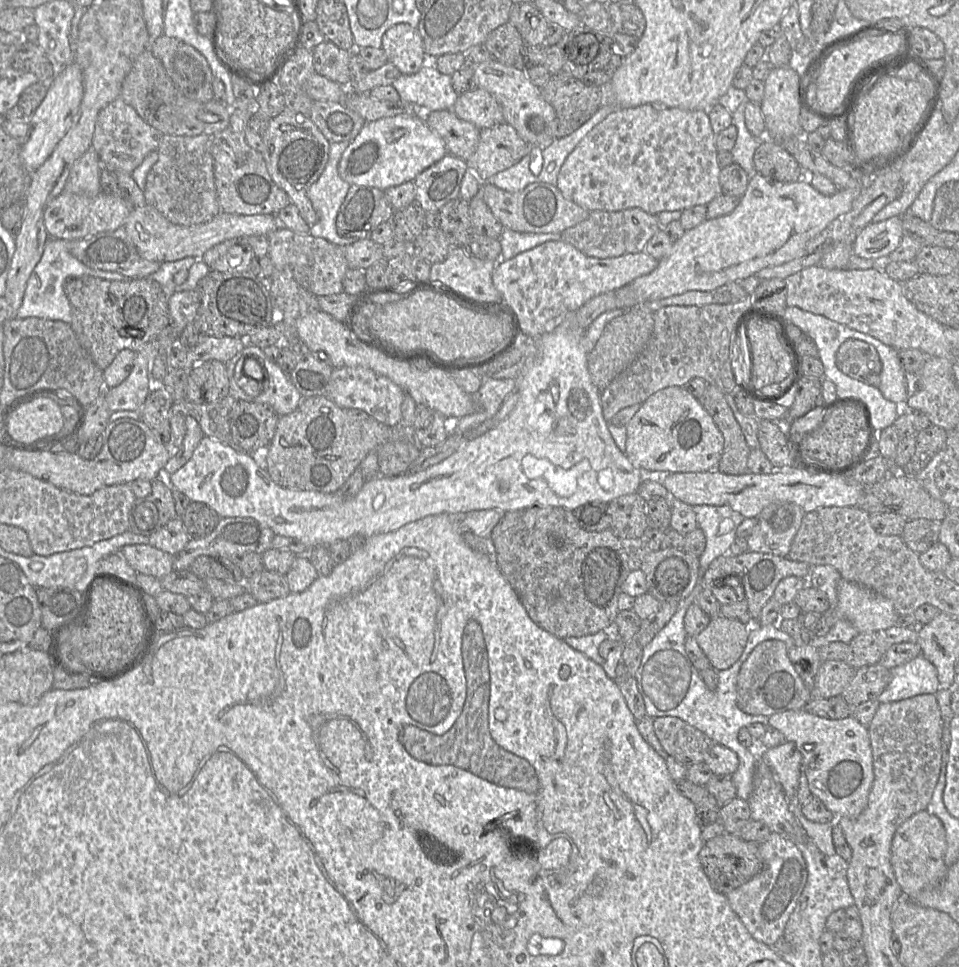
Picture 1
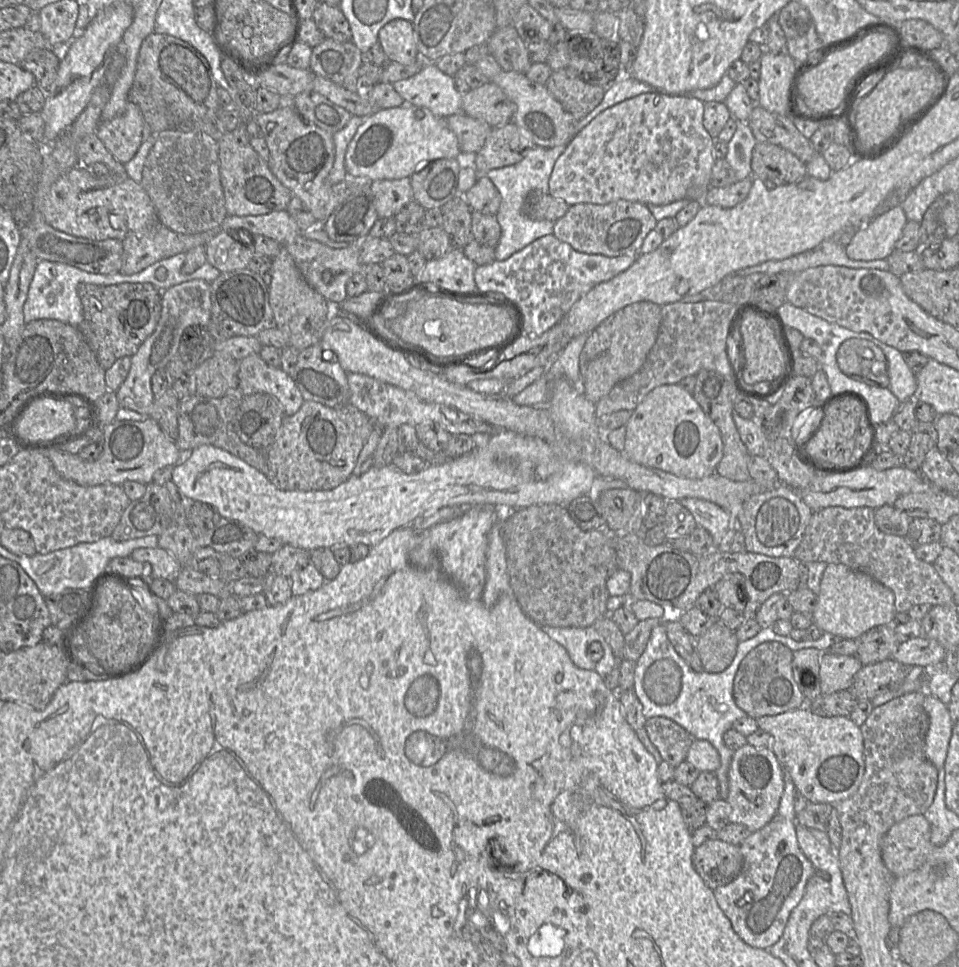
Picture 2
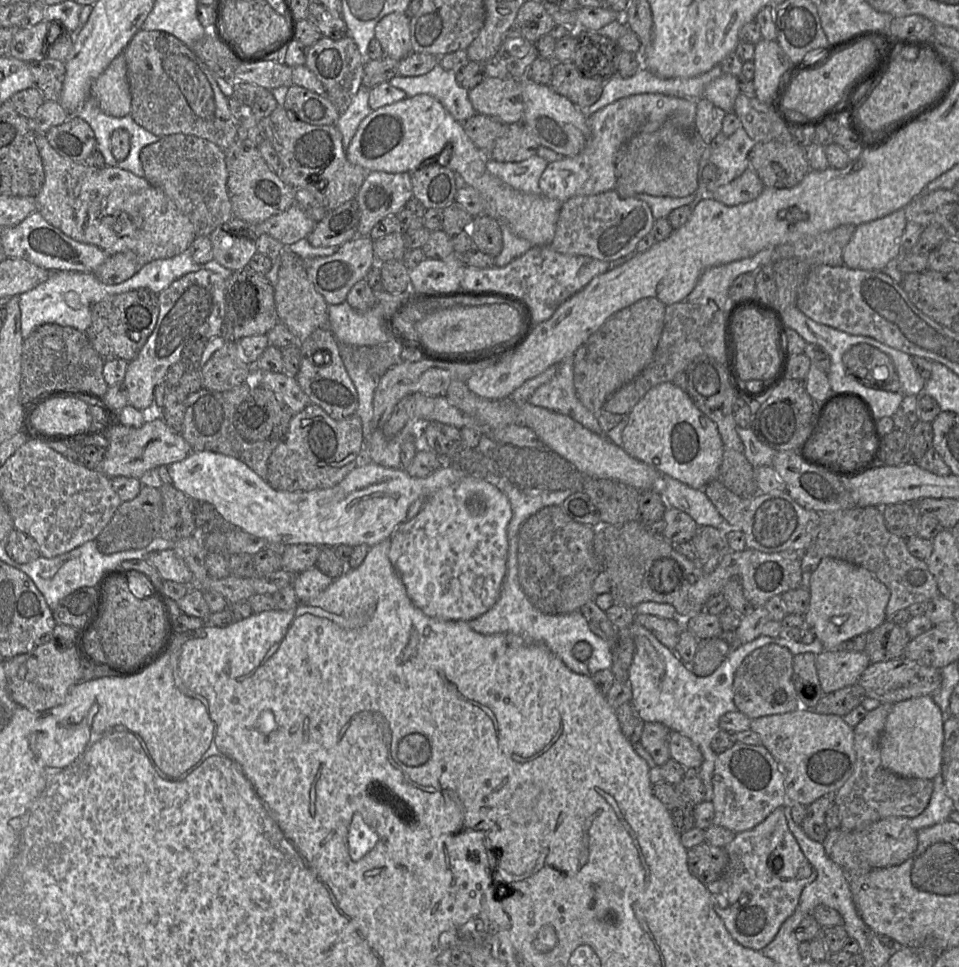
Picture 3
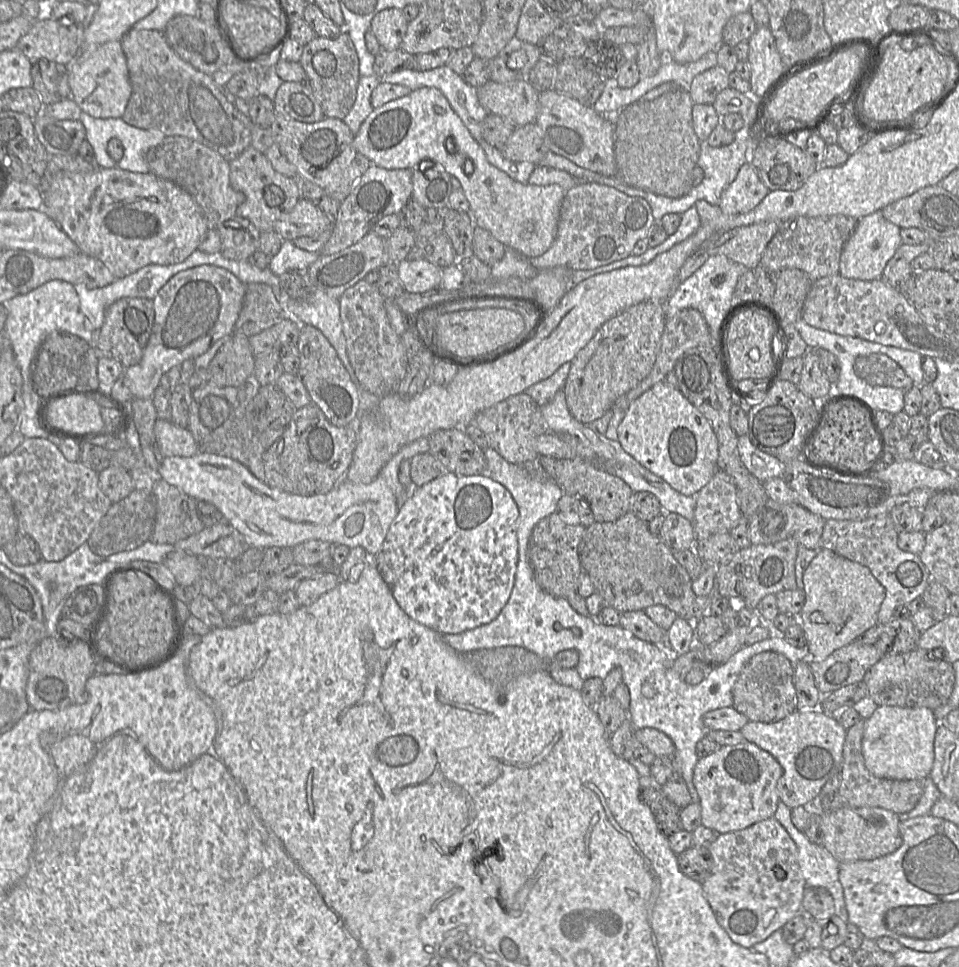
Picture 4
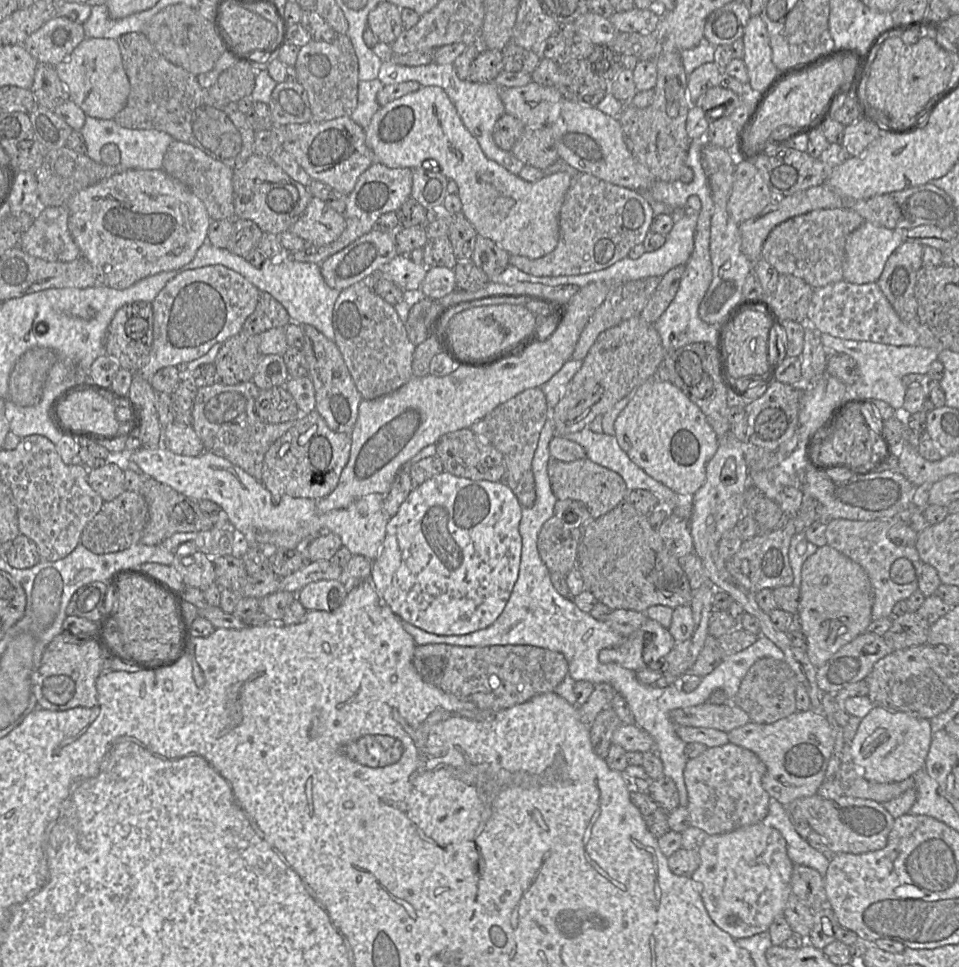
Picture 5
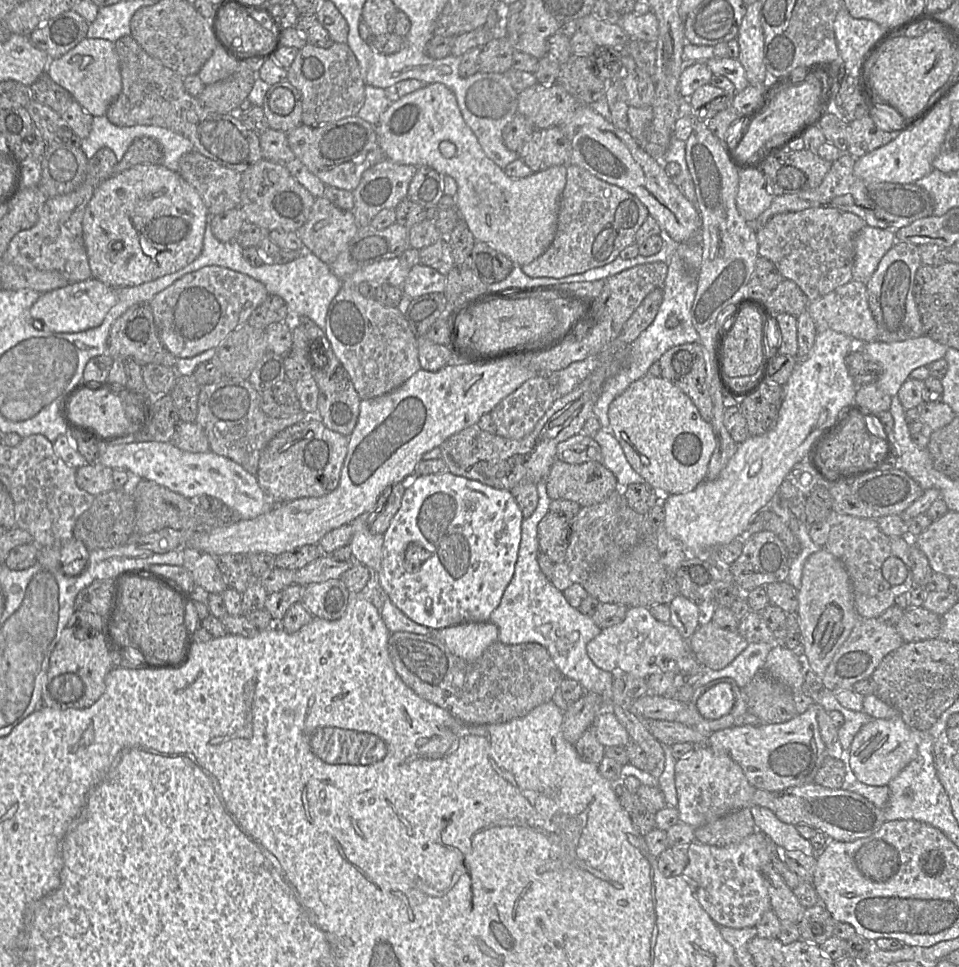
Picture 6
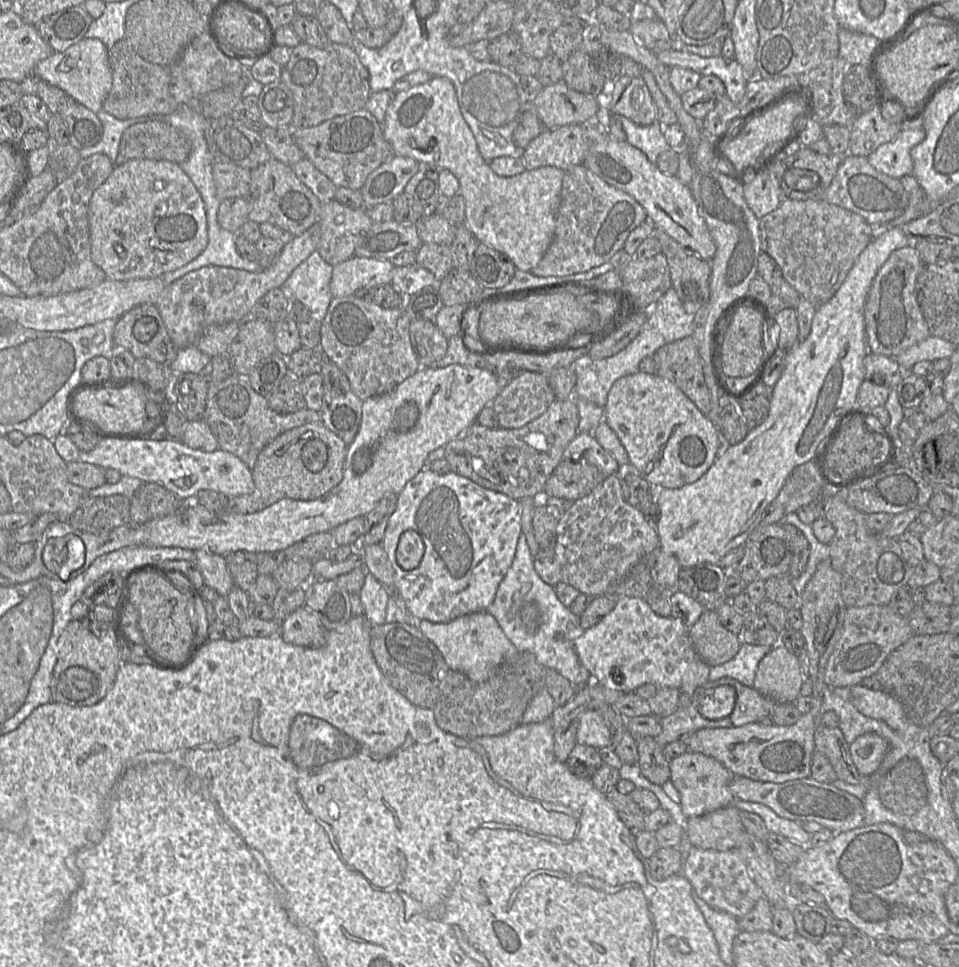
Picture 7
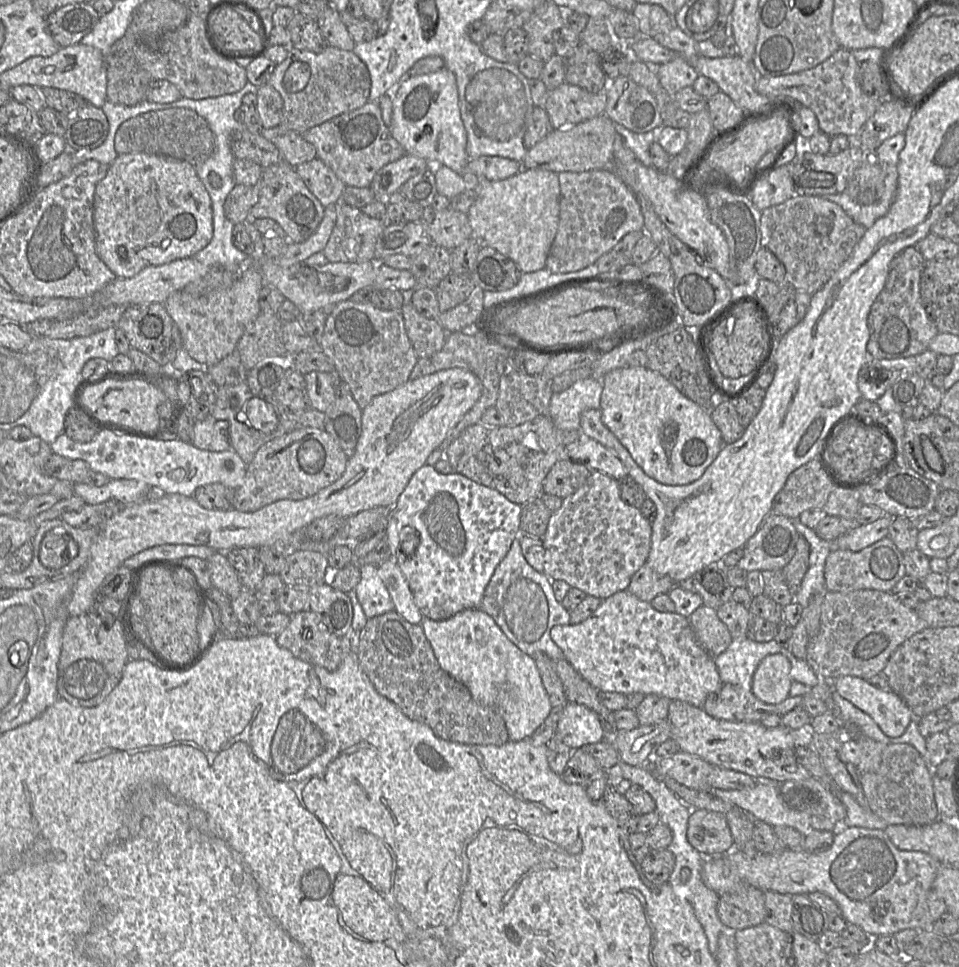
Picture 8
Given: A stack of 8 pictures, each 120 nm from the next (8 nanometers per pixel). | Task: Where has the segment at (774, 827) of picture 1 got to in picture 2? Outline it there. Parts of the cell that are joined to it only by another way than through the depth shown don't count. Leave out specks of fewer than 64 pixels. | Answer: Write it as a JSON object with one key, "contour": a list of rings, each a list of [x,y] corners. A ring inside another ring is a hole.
{"contour":[[[746,744],[736,749],[728,770],[727,802],[731,806],[729,823],[738,823],[752,833],[763,828],[775,816],[784,792],[784,769],[769,747]]]}

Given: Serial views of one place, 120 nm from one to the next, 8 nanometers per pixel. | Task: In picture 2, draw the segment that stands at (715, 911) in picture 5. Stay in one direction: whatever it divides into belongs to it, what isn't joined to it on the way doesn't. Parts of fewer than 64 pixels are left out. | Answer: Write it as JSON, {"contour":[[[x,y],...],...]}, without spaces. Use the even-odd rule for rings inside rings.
{"contour":[[[784,771],[784,792],[775,816],[740,844],[744,859],[740,874],[731,883],[713,890],[733,930],[752,947],[766,949],[779,940],[791,911],[801,901],[807,882],[815,873],[812,863],[800,850],[797,841],[795,791],[792,778]]]}

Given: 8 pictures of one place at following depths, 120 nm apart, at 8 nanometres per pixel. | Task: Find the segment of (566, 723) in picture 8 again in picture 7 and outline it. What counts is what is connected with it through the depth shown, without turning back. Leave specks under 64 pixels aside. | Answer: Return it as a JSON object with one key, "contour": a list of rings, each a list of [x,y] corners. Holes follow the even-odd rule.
{"contour":[[[596,710],[581,713],[578,718],[576,741],[596,749],[612,745],[612,733],[603,716]]]}

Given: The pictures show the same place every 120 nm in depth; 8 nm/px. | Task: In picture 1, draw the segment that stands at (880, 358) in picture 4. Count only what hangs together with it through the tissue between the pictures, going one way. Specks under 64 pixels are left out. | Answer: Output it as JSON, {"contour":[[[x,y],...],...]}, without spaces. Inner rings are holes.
{"contour":[[[856,339],[846,340],[836,351],[835,364],[845,375],[878,388],[882,362],[872,345]]]}

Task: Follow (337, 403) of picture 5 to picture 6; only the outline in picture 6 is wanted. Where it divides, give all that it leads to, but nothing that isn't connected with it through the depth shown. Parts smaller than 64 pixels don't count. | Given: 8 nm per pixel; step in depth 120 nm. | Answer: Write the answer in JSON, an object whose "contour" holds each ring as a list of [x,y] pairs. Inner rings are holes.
{"contour":[[[306,316],[294,317],[294,325],[299,326],[308,337],[306,359],[310,364],[310,376],[315,379],[319,388],[316,416],[328,429],[348,437],[357,424],[362,399],[355,390],[349,374],[335,356],[324,330]]]}

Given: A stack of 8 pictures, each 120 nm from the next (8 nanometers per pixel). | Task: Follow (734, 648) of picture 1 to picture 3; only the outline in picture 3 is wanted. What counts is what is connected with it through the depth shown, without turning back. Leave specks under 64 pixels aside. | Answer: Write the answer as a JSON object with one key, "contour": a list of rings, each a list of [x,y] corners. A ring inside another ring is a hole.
{"contour":[[[720,636],[716,639],[701,640],[690,669],[698,677],[707,677],[722,664],[727,655],[727,646]]]}

